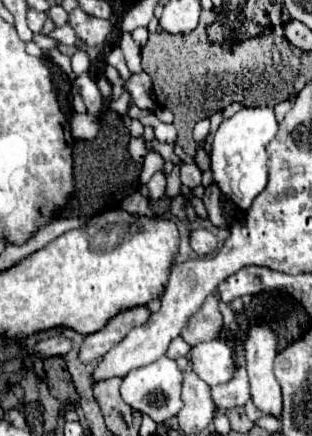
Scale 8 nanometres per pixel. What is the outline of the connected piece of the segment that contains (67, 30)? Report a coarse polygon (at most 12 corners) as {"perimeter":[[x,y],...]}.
{"perimeter":[[69,24],[55,28],[47,37],[61,45],[75,45],[75,32]]}

